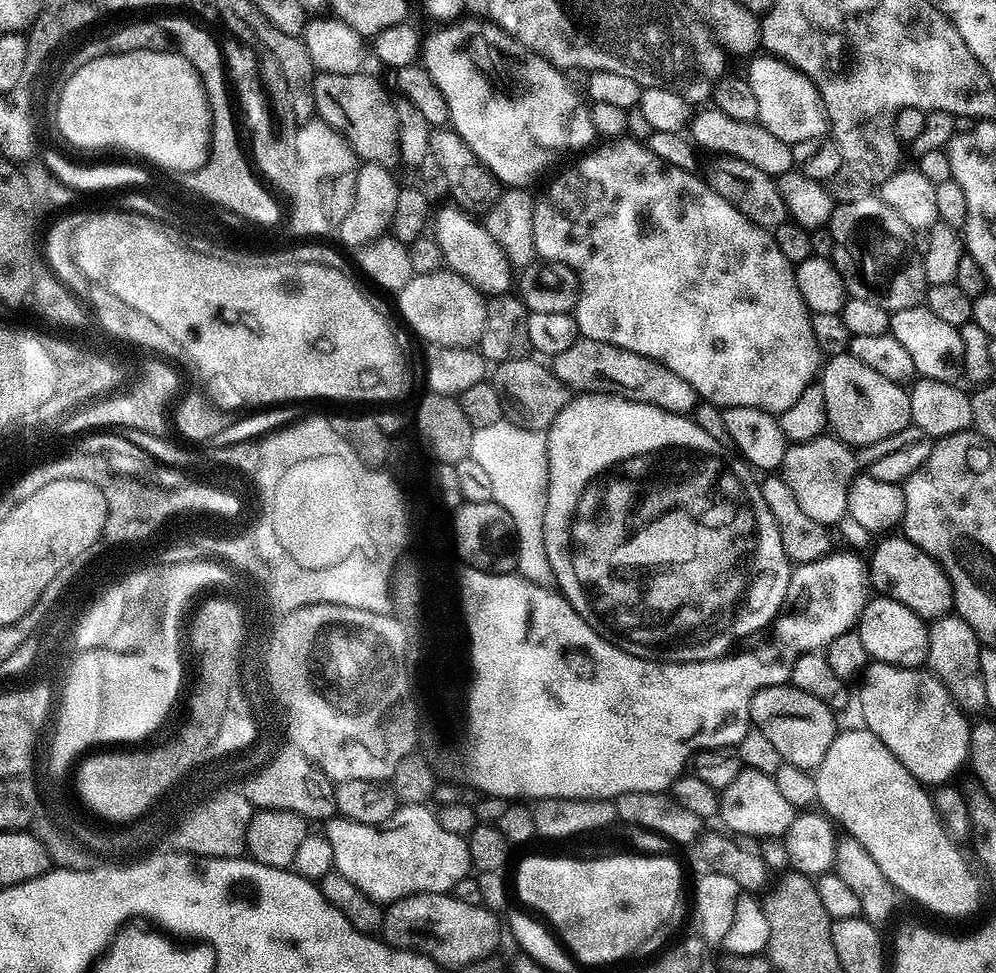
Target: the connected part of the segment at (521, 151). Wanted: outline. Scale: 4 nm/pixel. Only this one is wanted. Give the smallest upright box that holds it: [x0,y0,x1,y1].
[422,18,597,188]

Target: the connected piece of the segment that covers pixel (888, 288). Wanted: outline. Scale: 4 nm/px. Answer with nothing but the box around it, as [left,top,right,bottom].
[830,194,930,313]

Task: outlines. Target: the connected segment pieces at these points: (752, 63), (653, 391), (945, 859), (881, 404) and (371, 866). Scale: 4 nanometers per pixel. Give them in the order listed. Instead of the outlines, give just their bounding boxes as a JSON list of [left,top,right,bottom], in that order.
[[746,54,829,145],[550,338,698,416],[814,726,980,916],[818,354,912,446],[323,804,473,902]]

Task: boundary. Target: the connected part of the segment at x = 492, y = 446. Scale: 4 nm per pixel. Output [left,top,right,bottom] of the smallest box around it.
[470,418,548,532]

